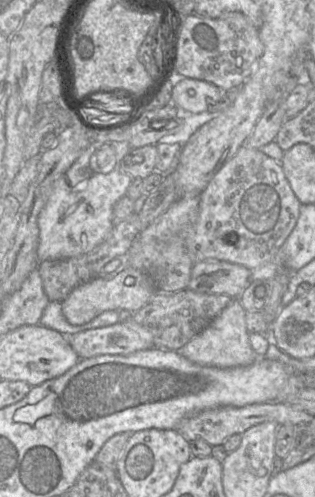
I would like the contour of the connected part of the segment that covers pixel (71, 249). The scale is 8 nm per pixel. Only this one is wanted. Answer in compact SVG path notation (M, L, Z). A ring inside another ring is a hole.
M94 141L77 158L72 166L53 184L49 198L38 215L39 243L38 260L55 260L78 257L90 252L111 234L115 219L113 206L126 195L133 178L121 171L120 163L131 147L127 141Z

